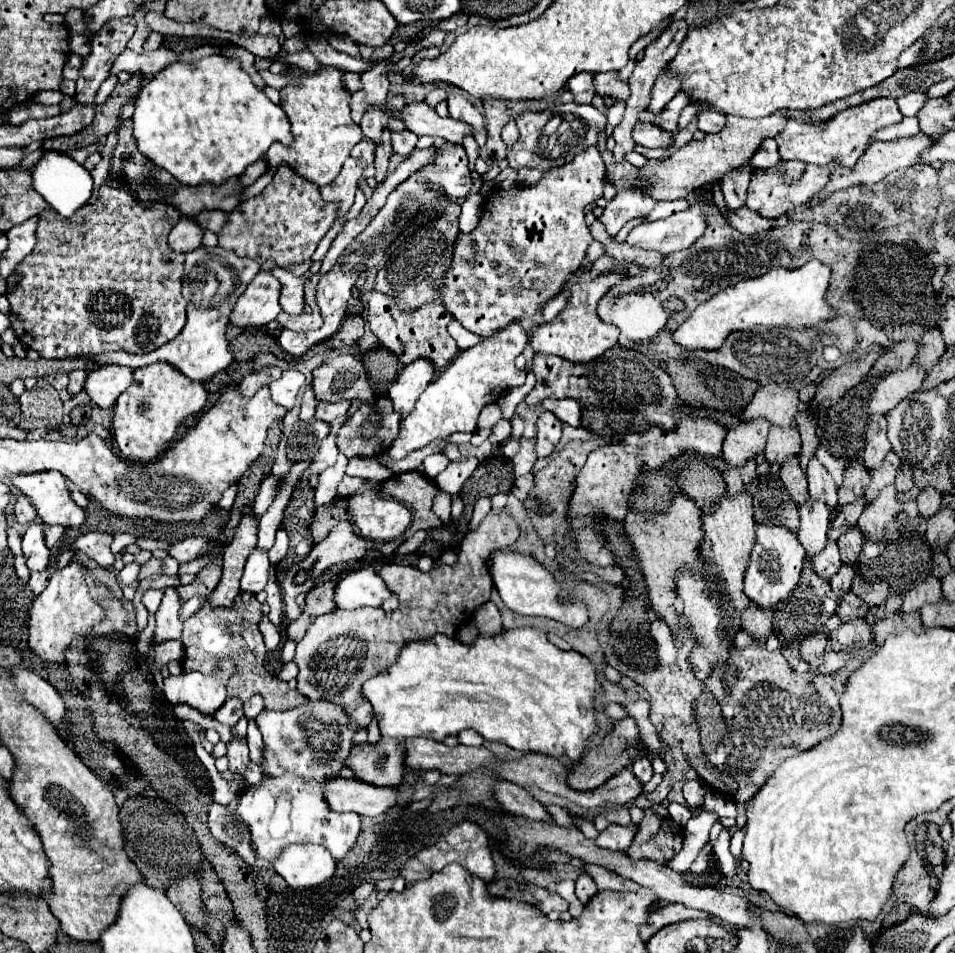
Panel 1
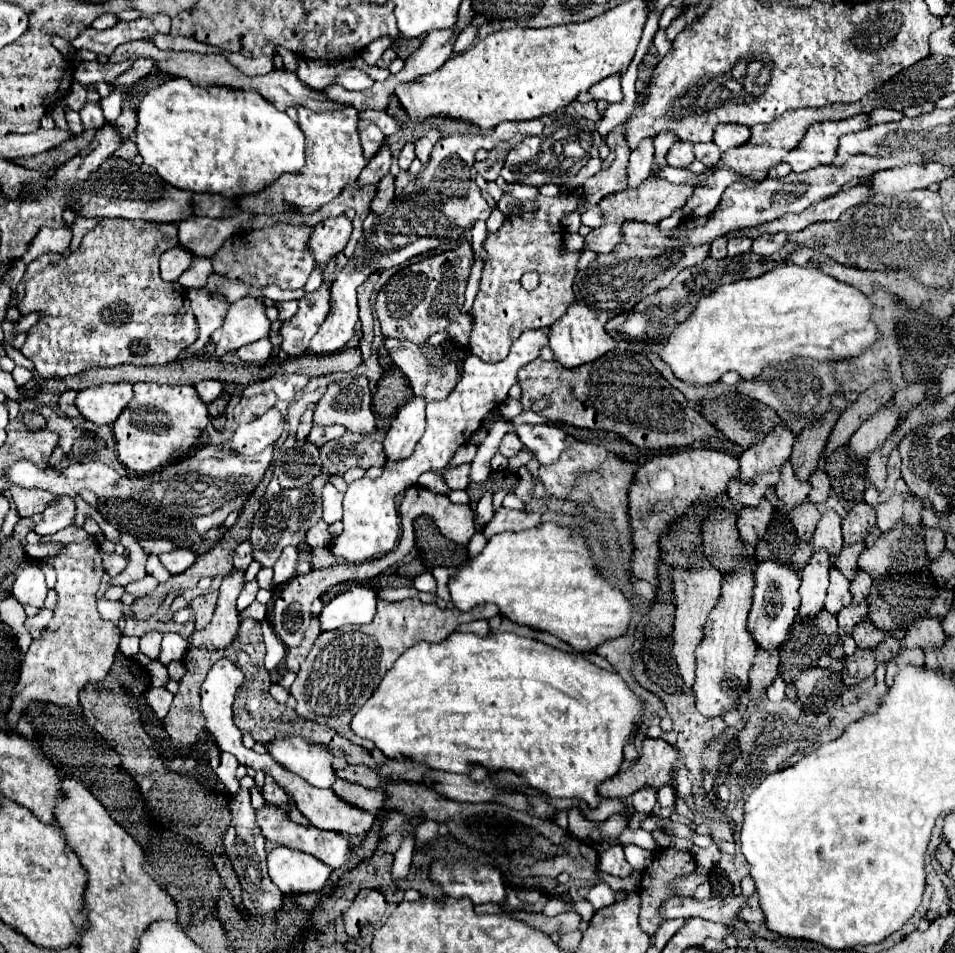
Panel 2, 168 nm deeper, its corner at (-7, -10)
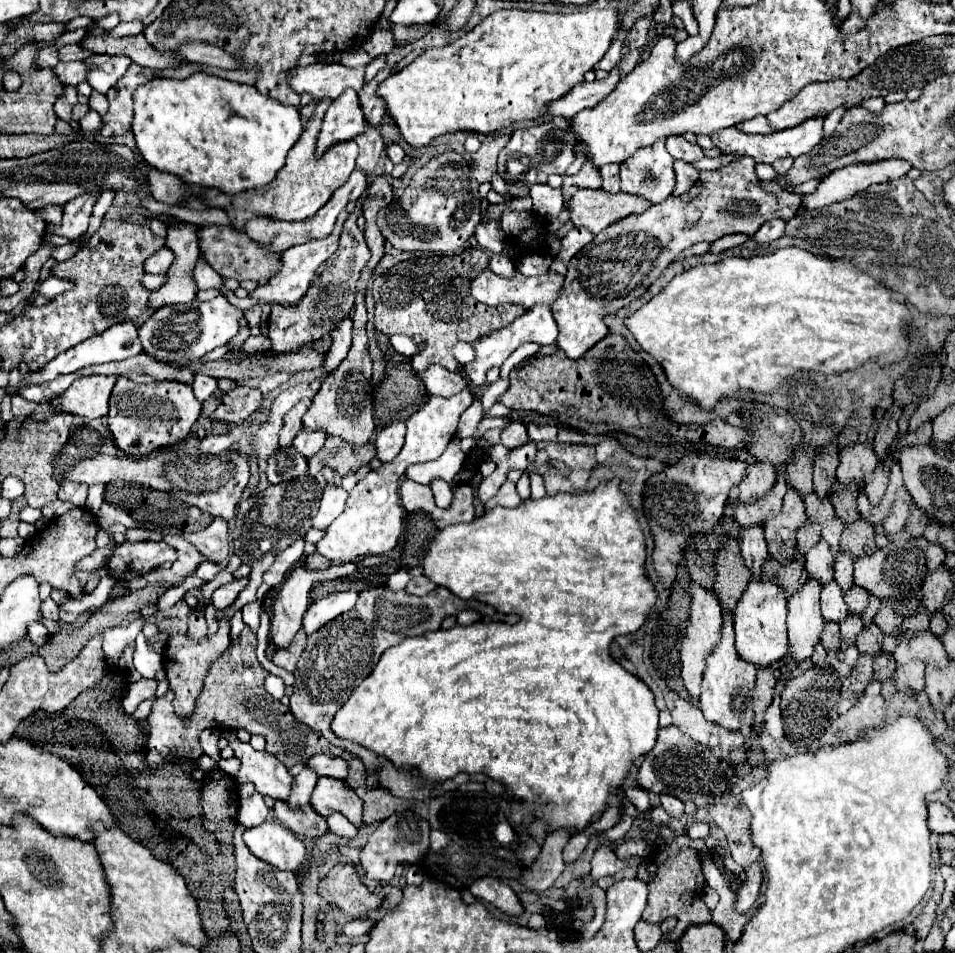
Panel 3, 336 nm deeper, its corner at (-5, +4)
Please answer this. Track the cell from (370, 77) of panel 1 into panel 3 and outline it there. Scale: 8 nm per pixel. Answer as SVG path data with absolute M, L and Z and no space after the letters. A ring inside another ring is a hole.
M367 130L365 134L355 136L355 142L359 146L359 156L357 156L357 168L365 170L367 174L371 174L377 166L377 160L385 148L383 144L383 136L381 130Z

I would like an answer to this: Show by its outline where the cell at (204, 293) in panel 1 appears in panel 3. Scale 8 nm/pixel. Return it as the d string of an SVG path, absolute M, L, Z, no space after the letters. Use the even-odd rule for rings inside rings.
M195 376L193 380L193 392L199 402L205 402L215 390L217 390L217 380L211 376Z

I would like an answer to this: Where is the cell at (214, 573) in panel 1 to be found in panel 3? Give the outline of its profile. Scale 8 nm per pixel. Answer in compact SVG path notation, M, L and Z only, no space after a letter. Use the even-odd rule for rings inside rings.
M193 608L191 614L189 614L189 632L187 632L187 636L201 640L205 634L207 634L207 622L205 622L203 610Z

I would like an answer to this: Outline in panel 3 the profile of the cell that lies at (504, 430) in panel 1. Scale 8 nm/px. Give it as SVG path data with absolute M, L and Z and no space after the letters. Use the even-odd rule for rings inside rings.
M511 422L503 432L501 432L501 444L507 448L517 448L529 440L527 428L521 422Z

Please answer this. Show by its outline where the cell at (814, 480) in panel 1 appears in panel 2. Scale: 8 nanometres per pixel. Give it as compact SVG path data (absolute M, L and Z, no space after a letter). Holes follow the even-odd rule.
M831 510L823 512L817 524L817 530L813 534L811 546L813 546L813 552L825 550L829 552L829 556L839 554L839 548L843 548L843 536L841 536L841 518L835 512Z

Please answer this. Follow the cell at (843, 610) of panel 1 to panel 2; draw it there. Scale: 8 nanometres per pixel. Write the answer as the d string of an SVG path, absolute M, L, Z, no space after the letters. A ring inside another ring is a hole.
M861 622L855 630L853 630L853 638L857 642L857 648L861 650L871 650L875 648L881 640L883 640L885 632L881 632L877 626L873 626L871 622Z

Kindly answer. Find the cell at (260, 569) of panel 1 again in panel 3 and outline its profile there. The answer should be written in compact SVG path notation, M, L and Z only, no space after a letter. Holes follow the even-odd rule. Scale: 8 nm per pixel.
M235 578L233 582L219 586L219 588L213 592L213 604L215 604L215 608L217 608L217 610L223 610L223 608L227 608L227 606L232 604L239 592L247 586L247 582L249 582L247 578Z

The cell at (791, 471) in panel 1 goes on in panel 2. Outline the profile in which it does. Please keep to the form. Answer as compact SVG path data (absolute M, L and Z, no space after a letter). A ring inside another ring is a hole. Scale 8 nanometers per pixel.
M809 500L805 504L801 504L801 508L795 508L791 514L789 514L791 522L793 522L793 528L797 532L797 536L805 542L811 542L813 538L813 532L817 528L817 522L821 518L819 510L815 504L811 504Z

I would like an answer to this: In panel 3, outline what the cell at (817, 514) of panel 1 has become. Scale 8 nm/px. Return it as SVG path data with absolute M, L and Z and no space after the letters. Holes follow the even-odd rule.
M807 578L807 582L789 596L787 608L787 630L789 630L789 648L797 662L811 658L815 644L823 632L823 616L819 606L819 594L823 584L817 578Z

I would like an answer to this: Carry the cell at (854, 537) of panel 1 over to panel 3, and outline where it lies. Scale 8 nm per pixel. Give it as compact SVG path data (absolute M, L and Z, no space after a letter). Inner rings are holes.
M851 586L851 590L845 594L845 602L849 606L849 612L861 614L869 604L869 592L861 586Z

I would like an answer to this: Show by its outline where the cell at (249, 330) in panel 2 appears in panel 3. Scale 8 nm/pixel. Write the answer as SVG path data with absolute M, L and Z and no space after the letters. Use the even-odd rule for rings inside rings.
M223 294L215 296L209 302L199 304L199 318L197 318L197 304L173 304L163 306L157 310L139 330L139 338L143 342L143 352L161 360L161 362L179 362L179 360L199 360L201 356L209 354L217 346L231 342L239 330L245 312L235 308Z

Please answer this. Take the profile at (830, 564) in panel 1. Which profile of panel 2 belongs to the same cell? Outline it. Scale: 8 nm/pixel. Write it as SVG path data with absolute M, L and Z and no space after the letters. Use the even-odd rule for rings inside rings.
M831 568L829 576L831 576L831 582L829 582L827 598L825 598L825 610L831 616L837 616L841 612L841 608L851 604L849 580L845 580L845 576L841 576L841 572L837 572L835 568Z

